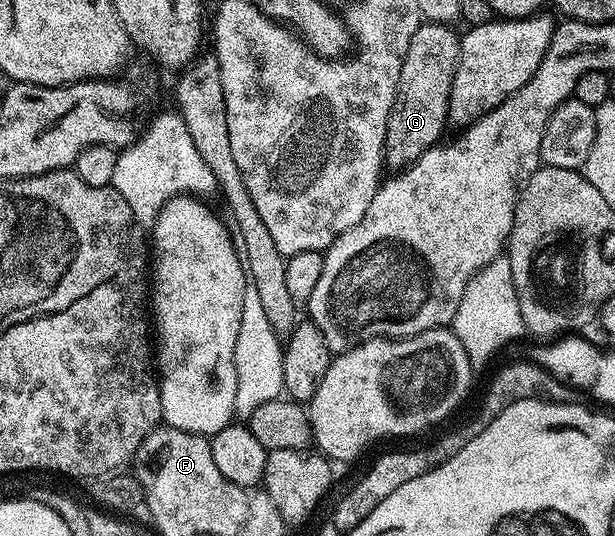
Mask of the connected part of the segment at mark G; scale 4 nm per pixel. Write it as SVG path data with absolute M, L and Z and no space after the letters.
M427 22L421 23L420 29L414 34L414 38L410 38L410 50L406 50L406 58L402 62L402 70L400 71L400 77L398 78L398 90L396 91L396 97L394 98L394 106L390 110L390 118L388 119L388 125L386 126L386 142L384 143L384 158L387 167L392 170L400 170L405 166L412 163L413 160L417 160L421 154L427 150L427 148L434 148L437 144L441 143L442 137L440 136L444 132L444 127L449 127L450 121L448 118L448 107L450 106L450 90L454 86L454 74L456 73L456 63L460 57L460 38L461 33L455 32L455 27L446 24L429 24Z

